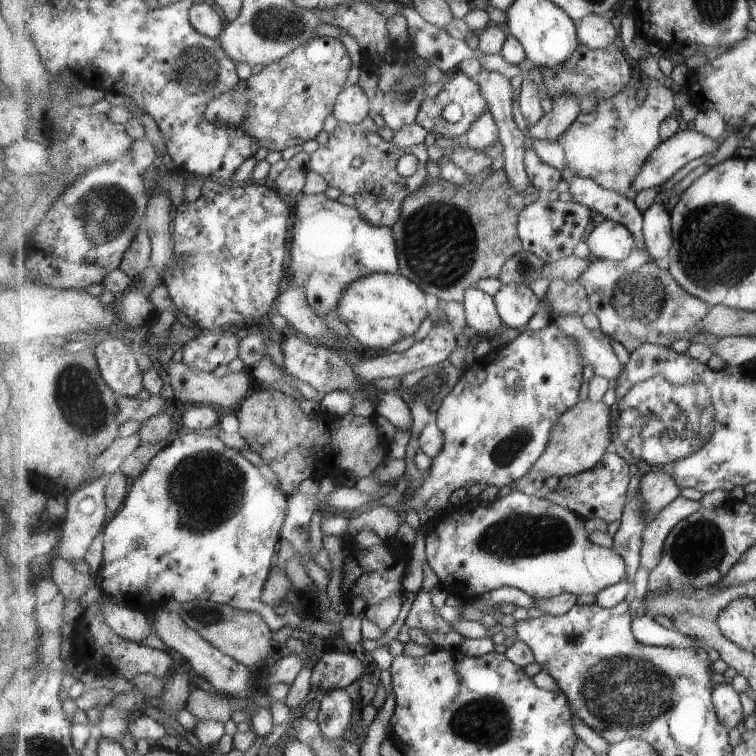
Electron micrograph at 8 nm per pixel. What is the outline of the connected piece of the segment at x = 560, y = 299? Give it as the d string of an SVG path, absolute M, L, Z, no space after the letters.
M556 279L548 290L548 298L552 301L559 315L575 314L584 316L592 311L592 303L589 299L587 288L580 282Z

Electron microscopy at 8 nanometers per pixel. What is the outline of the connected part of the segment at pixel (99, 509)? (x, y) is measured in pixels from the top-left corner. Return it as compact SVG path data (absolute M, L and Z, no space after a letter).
M105 477L101 481L88 485L68 497L69 511L64 524L61 525L61 542L55 551L56 555L70 562L78 562L78 560L84 560L88 556L90 546L94 544L96 536L100 534L102 528L104 530L110 520L111 514L107 504L107 484L110 479L111 477Z

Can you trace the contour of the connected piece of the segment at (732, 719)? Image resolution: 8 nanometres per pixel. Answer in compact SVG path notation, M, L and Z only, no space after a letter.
M718 685L713 694L717 713L720 720L731 730L738 728L740 722L745 720L742 694L736 687L730 685Z

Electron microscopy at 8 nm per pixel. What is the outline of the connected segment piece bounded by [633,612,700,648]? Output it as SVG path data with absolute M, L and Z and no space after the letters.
M652 614L638 615L633 618L634 634L638 641L647 645L658 645L663 647L698 647L696 642L678 629L668 629L656 622Z

